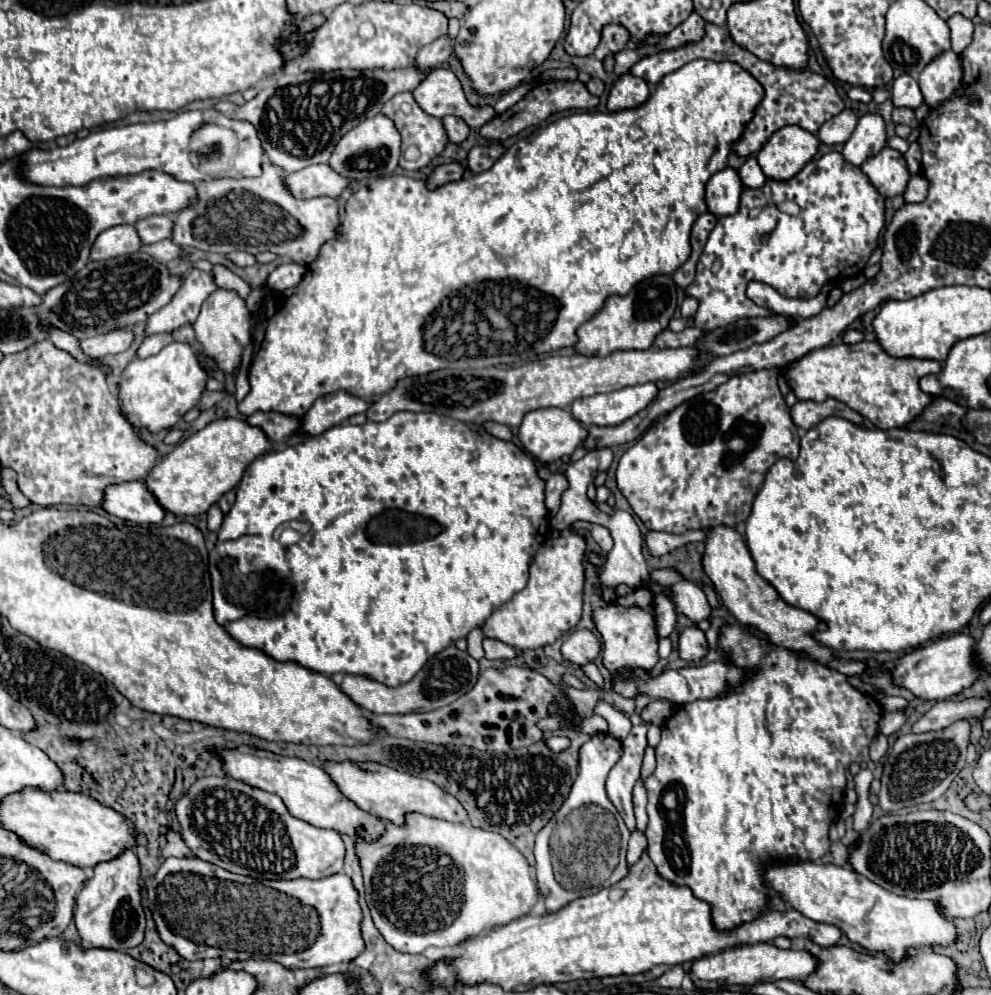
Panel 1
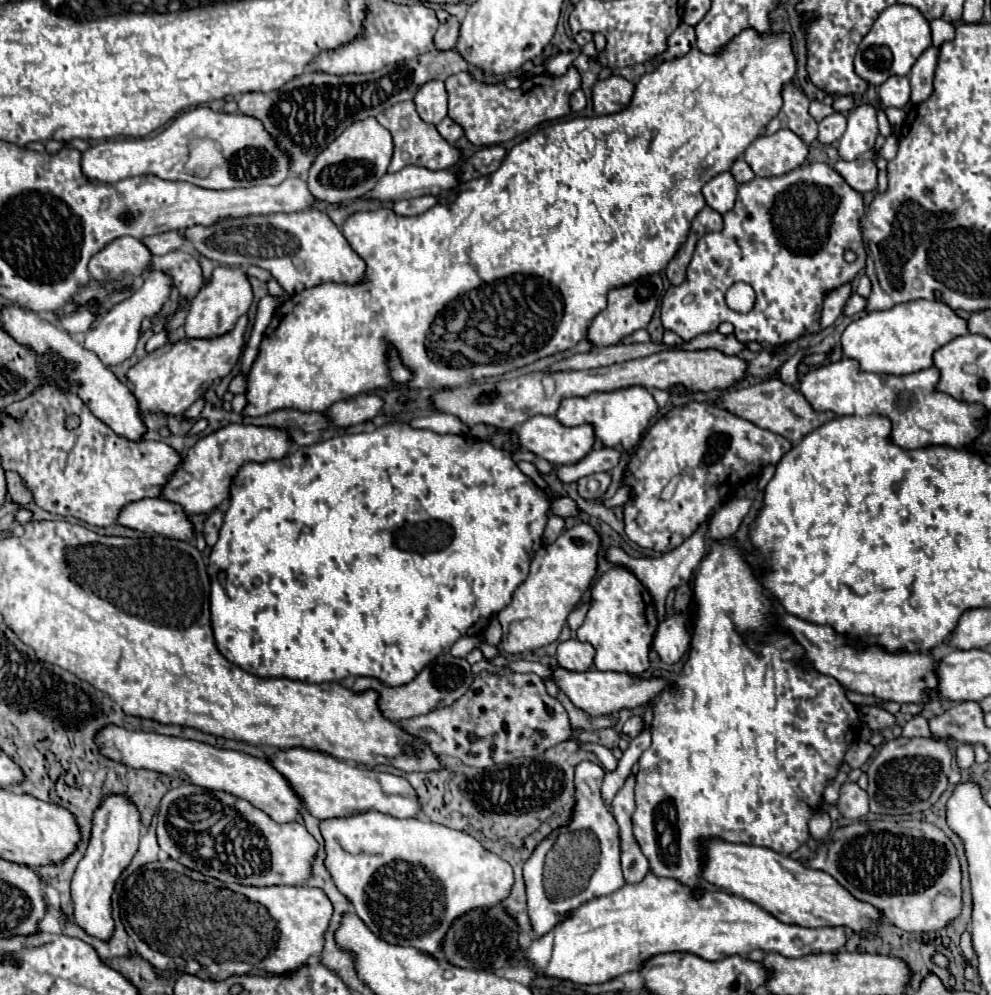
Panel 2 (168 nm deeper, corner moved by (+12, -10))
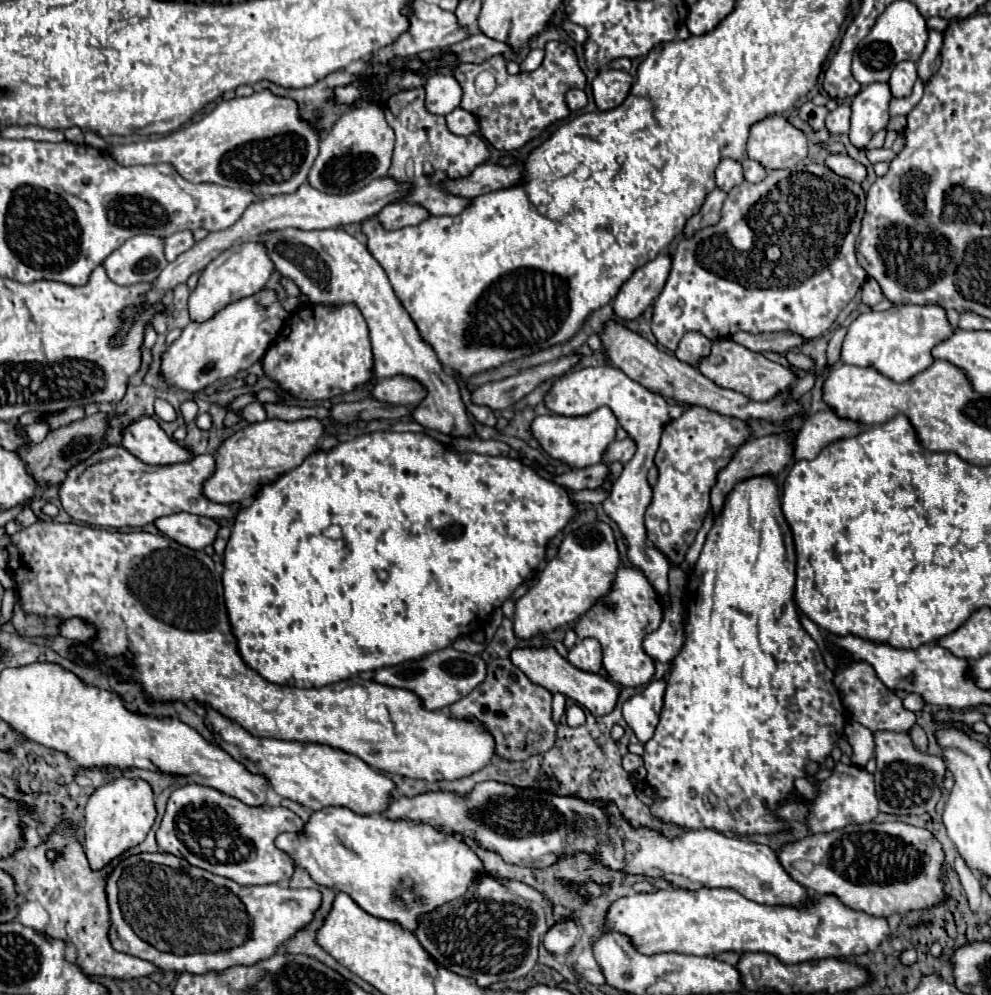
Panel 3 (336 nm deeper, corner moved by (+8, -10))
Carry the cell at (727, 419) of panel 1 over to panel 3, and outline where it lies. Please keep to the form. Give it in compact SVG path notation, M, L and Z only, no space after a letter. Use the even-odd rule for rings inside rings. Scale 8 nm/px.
M690 406L680 418L666 424L654 458L658 482L652 488L652 502L646 508L644 522L648 540L674 564L684 560L696 532L702 528L710 510L710 490L716 484L720 468L728 466L728 460L732 460L736 450L746 444L750 434L752 430L744 420L728 418L702 406ZM662 522L666 522L668 532L664 532Z

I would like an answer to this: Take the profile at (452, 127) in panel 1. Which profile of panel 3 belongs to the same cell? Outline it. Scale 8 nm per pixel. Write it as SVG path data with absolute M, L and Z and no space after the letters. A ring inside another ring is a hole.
M456 108L446 116L446 126L452 134L458 134L458 136L470 136L478 132L476 118L462 108Z

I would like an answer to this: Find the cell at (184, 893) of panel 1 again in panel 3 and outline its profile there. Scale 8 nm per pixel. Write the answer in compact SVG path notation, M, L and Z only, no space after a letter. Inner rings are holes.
M136 854L122 858L106 884L110 904L110 940L118 952L136 956L156 964L160 970L176 974L208 974L224 972L234 966L248 966L276 954L286 940L296 936L300 928L314 920L316 910L322 904L318 890L294 890L280 884L268 886L240 886L230 878L216 876L202 868L188 864L174 854Z

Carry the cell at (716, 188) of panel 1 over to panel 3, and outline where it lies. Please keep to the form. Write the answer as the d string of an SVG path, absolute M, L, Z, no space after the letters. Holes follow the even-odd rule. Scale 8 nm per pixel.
M724 158L720 160L718 168L716 168L716 186L724 192L730 192L736 184L740 184L744 180L742 176L742 166L736 160Z

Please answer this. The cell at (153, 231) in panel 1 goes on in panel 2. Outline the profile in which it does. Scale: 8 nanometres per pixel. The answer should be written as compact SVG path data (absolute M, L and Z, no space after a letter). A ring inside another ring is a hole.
M164 232L160 236L148 236L142 240L148 250L154 254L154 256L164 256L168 252L174 252L174 250L180 250L186 242L184 234L182 232Z

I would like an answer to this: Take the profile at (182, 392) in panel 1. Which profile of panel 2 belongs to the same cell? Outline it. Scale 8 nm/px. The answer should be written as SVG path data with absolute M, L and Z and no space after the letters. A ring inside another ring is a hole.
M240 316L234 328L216 338L184 338L180 342L168 344L142 358L128 372L128 380L134 384L134 396L138 398L140 410L164 412L180 416L186 412L210 386L214 380L224 378L236 366L240 352L244 348L244 332L248 326L248 316Z

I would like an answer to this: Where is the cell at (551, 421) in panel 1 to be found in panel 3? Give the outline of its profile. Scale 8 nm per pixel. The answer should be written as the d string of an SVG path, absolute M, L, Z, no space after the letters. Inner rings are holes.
M602 406L588 416L576 416L576 418L558 416L558 414L536 416L532 422L532 438L536 438L538 444L544 448L544 452L550 454L554 460L560 460L572 468L586 468L602 460L606 446L616 436L616 428L618 428L616 416L612 414L610 408Z

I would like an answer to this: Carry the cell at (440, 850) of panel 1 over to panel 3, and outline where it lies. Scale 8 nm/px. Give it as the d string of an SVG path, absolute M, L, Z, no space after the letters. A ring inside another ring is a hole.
M330 806L312 812L302 834L280 834L276 846L288 852L298 866L306 868L314 882L348 894L370 916L392 920L408 932L416 932L418 918L434 912L440 904L464 896L472 882L484 874L484 864L476 852L460 838L440 832L438 828L420 820L388 820L382 814L360 816L348 808Z

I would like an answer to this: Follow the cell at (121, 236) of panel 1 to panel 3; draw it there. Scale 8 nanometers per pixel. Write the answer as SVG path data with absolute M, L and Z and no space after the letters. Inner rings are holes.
M150 234L128 238L102 262L108 278L122 286L138 282L150 284L156 280L166 264L168 262L164 258L162 238Z

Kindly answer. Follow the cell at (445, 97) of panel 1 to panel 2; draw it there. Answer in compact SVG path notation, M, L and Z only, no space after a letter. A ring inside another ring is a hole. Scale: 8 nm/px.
M442 80L426 82L418 90L414 102L416 102L416 110L424 122L438 124L448 114L448 94L446 94L446 86Z

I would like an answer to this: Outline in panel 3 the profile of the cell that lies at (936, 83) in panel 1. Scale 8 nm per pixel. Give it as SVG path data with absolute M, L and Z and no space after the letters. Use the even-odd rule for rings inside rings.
M930 30L926 50L924 50L922 58L916 64L918 78L922 82L928 82L938 72L938 68L940 68L940 50L942 50L942 34L936 32L936 30Z

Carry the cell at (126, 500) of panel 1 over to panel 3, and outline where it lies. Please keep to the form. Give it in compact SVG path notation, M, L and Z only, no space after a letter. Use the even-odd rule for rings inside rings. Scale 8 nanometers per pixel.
M188 512L160 516L160 520L154 520L154 526L170 540L176 540L178 544L184 544L192 550L202 550L212 544L218 532L218 522L212 518L192 516Z

